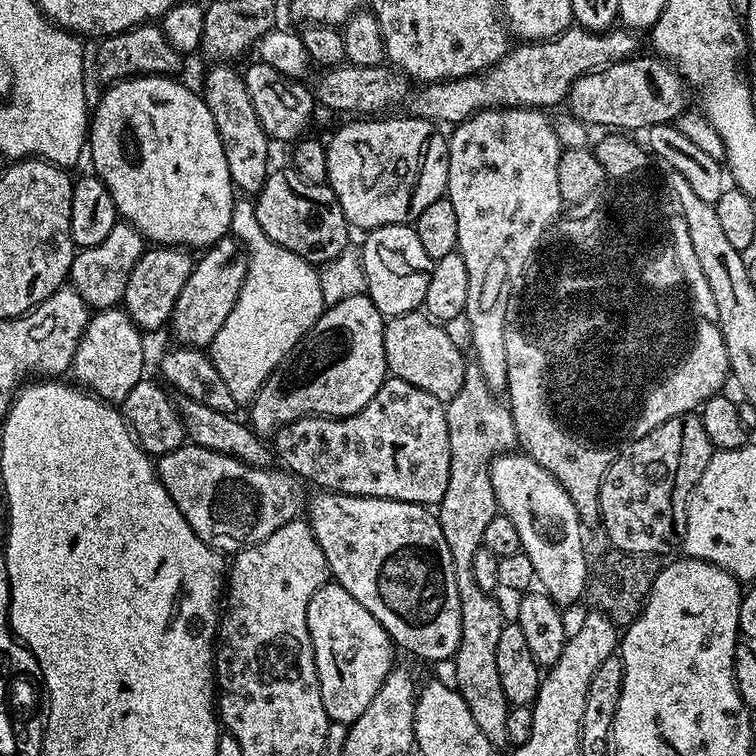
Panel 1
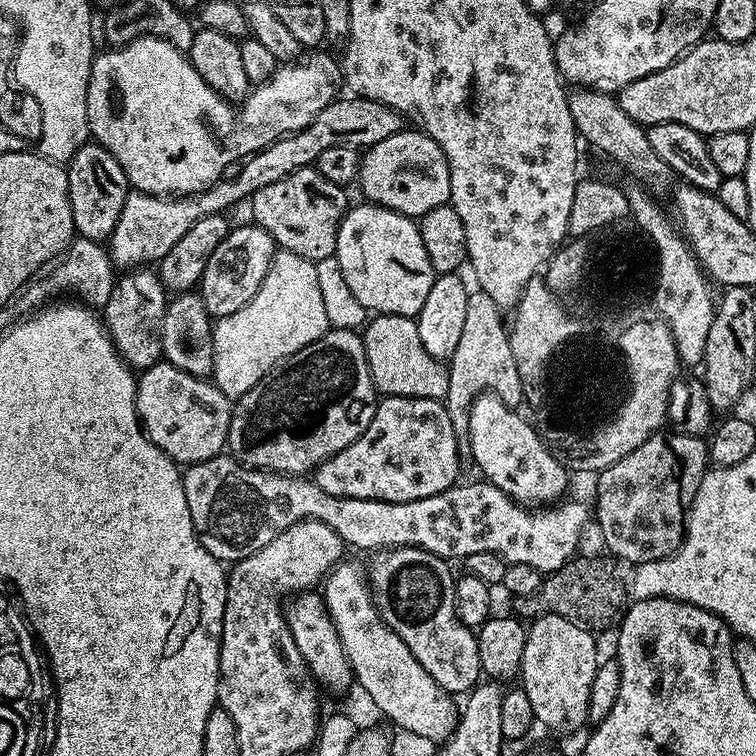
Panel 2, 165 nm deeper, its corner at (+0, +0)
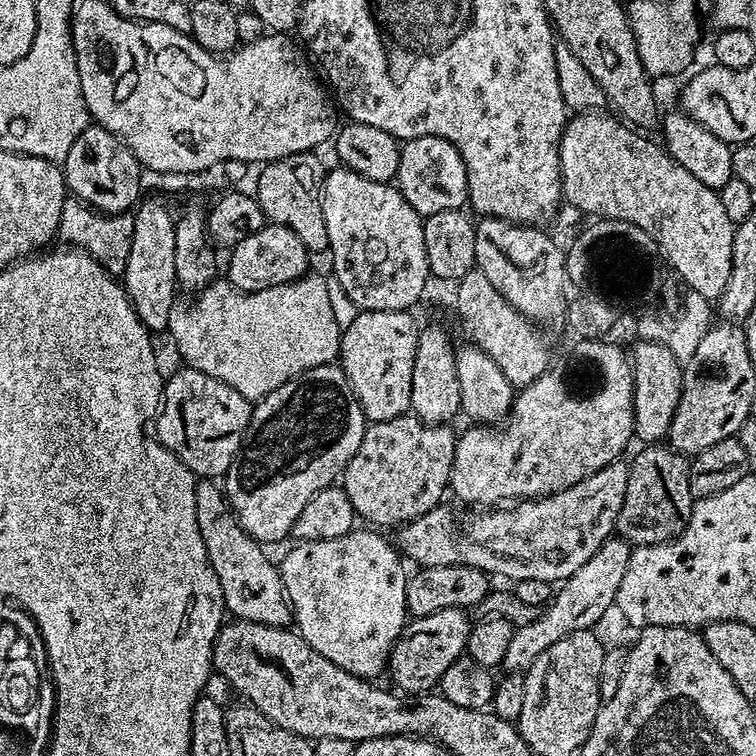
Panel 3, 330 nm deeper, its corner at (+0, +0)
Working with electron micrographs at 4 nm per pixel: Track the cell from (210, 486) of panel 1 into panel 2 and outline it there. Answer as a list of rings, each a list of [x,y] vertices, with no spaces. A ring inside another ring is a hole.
[[[221,454],[210,458],[206,462],[198,462],[197,464],[189,464],[183,469],[184,489],[186,490],[186,502],[190,505],[190,516],[194,522],[197,533],[199,535],[202,546],[206,550],[210,550],[213,561],[216,562],[235,562],[244,560],[250,554],[254,554],[258,550],[262,550],[262,546],[266,546],[266,542],[274,542],[274,538],[278,538],[278,534],[282,534],[282,530],[286,530],[290,526],[294,526],[303,520],[322,520],[326,522],[336,533],[344,539],[345,545],[356,548],[372,548],[371,550],[387,550],[389,548],[421,548],[435,556],[442,556],[449,562],[459,561],[461,558],[470,554],[482,554],[483,552],[493,552],[504,559],[504,563],[525,564],[526,566],[534,566],[534,570],[538,570],[542,574],[551,574],[557,572],[560,567],[567,564],[569,560],[577,555],[576,547],[580,544],[580,535],[584,532],[588,520],[590,524],[590,512],[588,516],[588,508],[580,500],[568,500],[564,498],[555,506],[528,506],[519,504],[514,498],[510,498],[510,494],[506,494],[502,490],[498,490],[498,486],[487,482],[479,482],[480,484],[464,484],[465,482],[457,482],[451,488],[442,490],[442,494],[430,494],[430,498],[418,498],[414,502],[382,502],[381,500],[367,500],[366,498],[342,498],[334,494],[326,494],[326,490],[318,487],[315,479],[305,478],[304,476],[286,476],[279,472],[262,472],[259,468],[248,468],[244,464],[237,462],[230,454]]]

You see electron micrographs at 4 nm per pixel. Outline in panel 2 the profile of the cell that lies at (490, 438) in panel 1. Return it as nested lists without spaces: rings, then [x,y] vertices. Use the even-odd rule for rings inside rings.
[[[479,290],[469,291],[462,339],[459,340],[452,359],[446,364],[450,390],[446,390],[446,398],[442,403],[448,409],[458,450],[464,458],[471,457],[472,454],[468,441],[468,411],[478,397],[486,392],[493,392],[495,396],[502,398],[502,402],[506,402],[506,406],[515,409],[525,403],[524,380],[518,374],[518,366],[510,348],[509,325],[500,316],[503,316],[502,310],[496,305],[494,298],[490,298],[490,294]]]

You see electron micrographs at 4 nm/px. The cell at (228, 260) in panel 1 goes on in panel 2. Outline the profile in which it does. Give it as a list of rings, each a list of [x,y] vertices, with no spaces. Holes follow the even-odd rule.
[[[247,222],[241,228],[233,227],[228,236],[218,244],[218,250],[206,262],[206,270],[202,274],[198,291],[200,297],[206,302],[206,310],[213,316],[229,316],[234,310],[242,310],[254,294],[262,286],[266,274],[270,270],[272,259],[276,256],[278,245],[276,240],[255,222]]]

